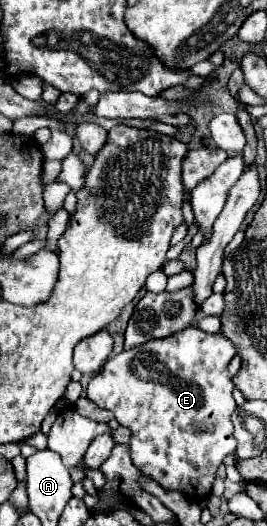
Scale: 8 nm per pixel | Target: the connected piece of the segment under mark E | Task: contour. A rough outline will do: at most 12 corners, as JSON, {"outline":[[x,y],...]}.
{"outline":[[198,326],[110,358],[88,398],[166,490],[236,446],[228,362]]}

